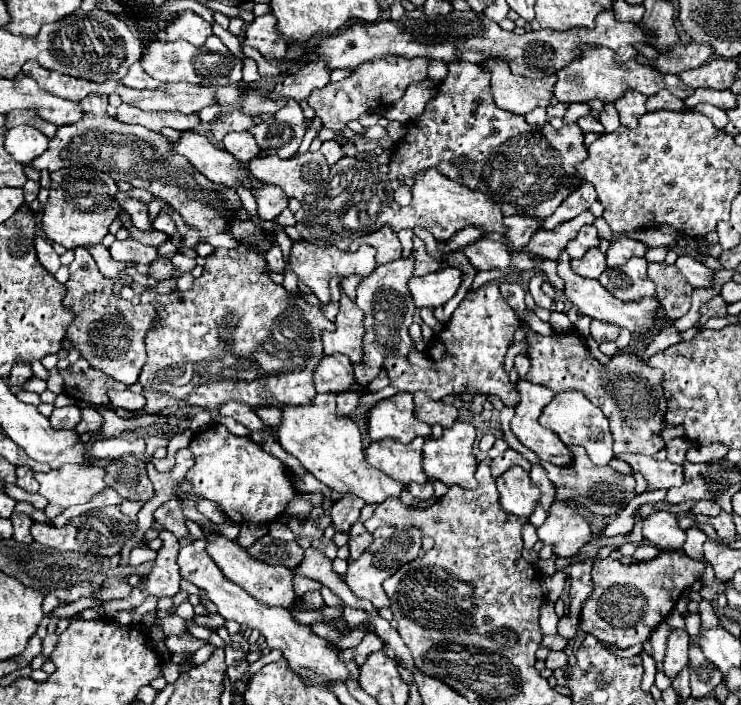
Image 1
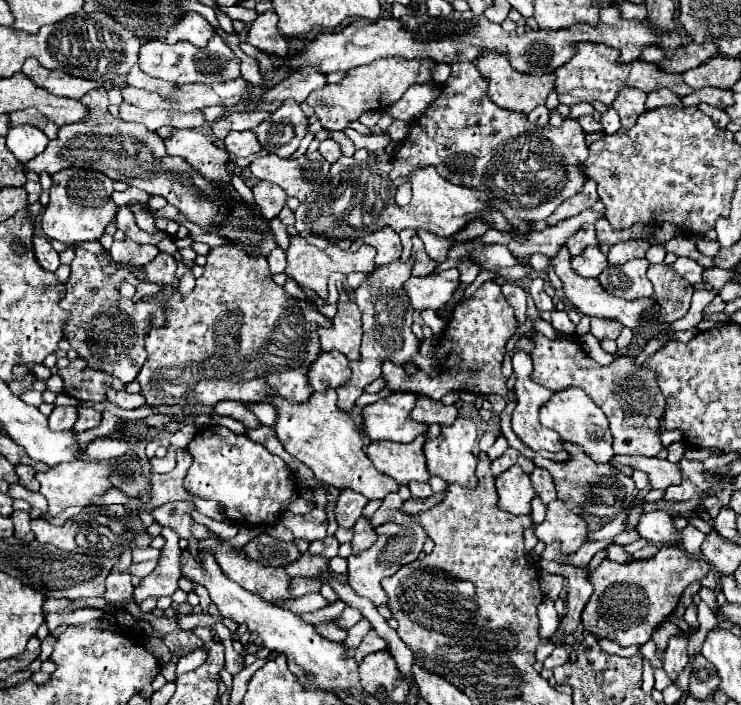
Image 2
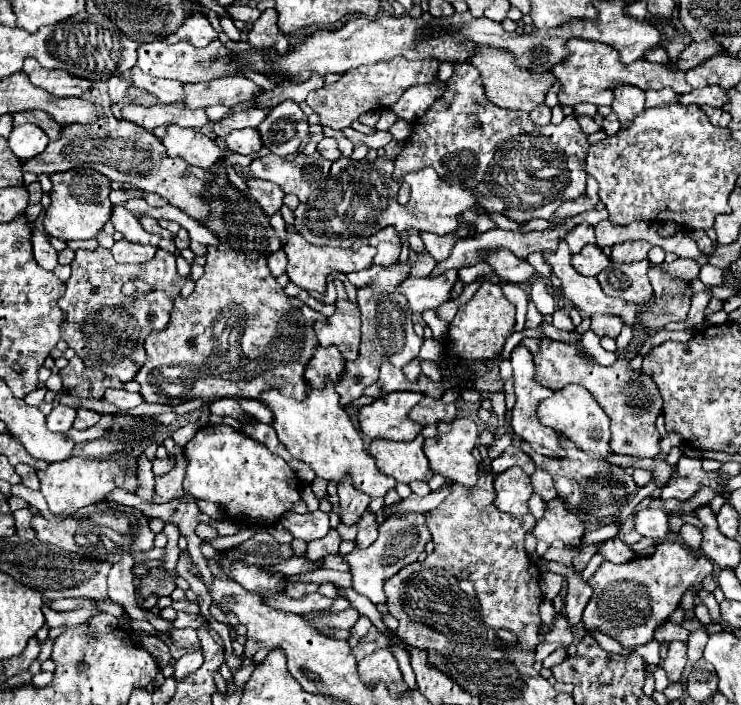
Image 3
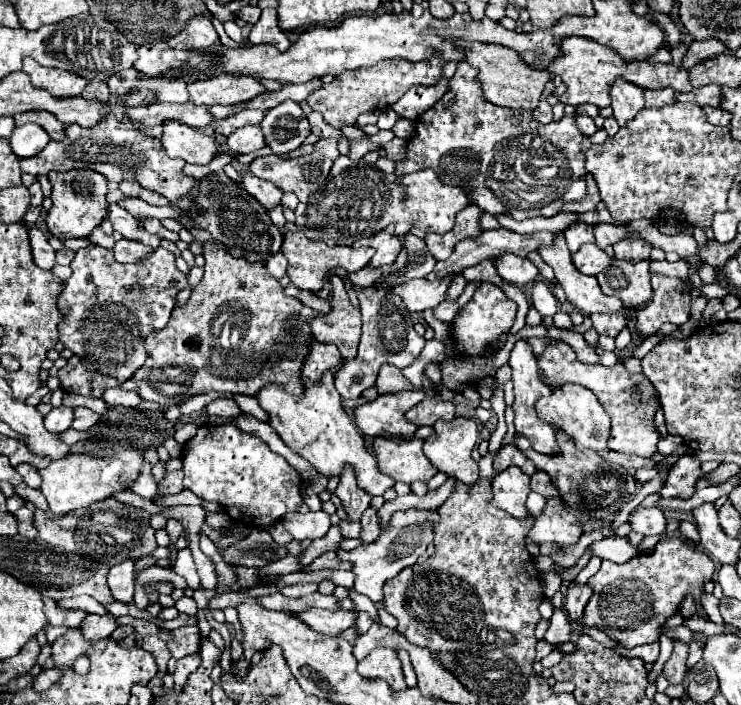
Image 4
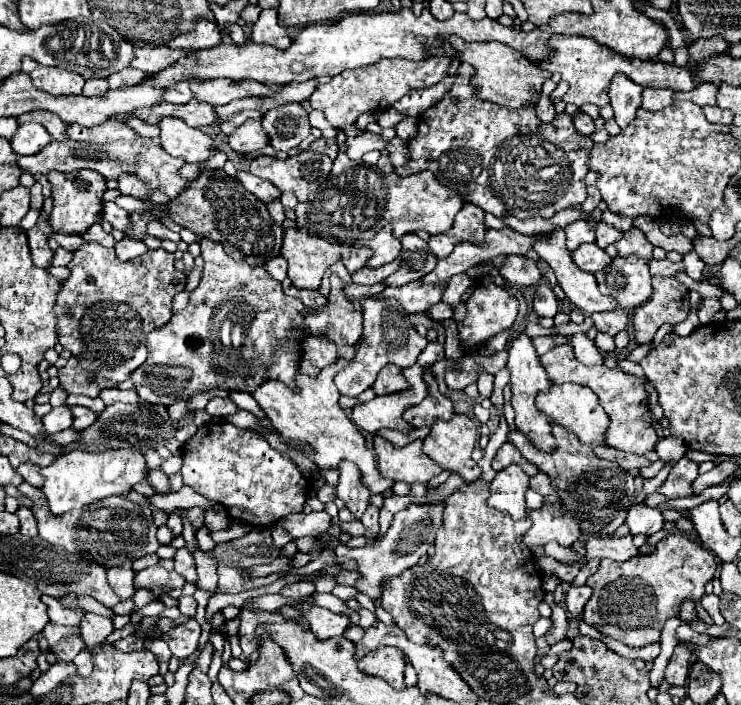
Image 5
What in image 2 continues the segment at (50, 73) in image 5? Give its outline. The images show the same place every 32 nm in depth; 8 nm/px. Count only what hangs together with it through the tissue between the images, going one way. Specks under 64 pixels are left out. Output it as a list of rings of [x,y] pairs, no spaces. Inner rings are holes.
[[[26,60],[22,66],[22,72],[40,88],[48,90],[54,96],[64,98],[82,98],[86,92],[90,92],[94,86],[90,86],[88,80],[74,78],[60,70],[46,70],[36,60]],[[90,88],[90,90],[88,90]]]

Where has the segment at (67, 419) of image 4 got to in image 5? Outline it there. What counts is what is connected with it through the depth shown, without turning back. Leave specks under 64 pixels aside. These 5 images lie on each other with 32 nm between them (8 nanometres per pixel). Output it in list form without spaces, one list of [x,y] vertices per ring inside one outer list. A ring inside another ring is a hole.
[[[58,406],[58,408],[52,408],[44,418],[42,418],[42,424],[44,424],[44,430],[48,434],[52,432],[60,432],[60,430],[66,430],[72,426],[72,414],[68,410],[68,406]]]

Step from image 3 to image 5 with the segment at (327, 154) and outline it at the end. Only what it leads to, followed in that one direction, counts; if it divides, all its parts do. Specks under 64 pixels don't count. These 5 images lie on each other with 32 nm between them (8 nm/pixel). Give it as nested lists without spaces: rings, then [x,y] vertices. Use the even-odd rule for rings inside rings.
[[[320,138],[320,140],[314,140],[314,142],[310,144],[310,150],[312,150],[312,152],[318,152],[318,154],[326,154],[326,156],[330,156],[332,160],[334,160],[336,154],[338,154],[338,146],[336,146],[334,138]]]

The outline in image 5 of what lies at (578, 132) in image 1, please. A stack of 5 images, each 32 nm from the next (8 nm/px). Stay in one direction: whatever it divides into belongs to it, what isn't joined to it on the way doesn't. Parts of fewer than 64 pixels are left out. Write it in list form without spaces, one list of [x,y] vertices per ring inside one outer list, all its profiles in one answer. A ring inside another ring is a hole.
[[[460,64],[458,80],[454,82],[452,90],[418,118],[418,134],[408,140],[410,160],[404,166],[396,168],[396,174],[410,176],[422,170],[430,170],[438,178],[438,182],[442,182],[442,186],[458,190],[462,198],[466,198],[466,202],[474,202],[484,212],[490,212],[498,218],[516,216],[518,220],[548,220],[564,208],[582,204],[586,200],[584,176],[588,174],[590,150],[594,146],[592,138],[580,136],[574,130],[572,116],[566,112],[556,114],[552,122],[542,122],[536,116],[536,106],[510,110],[506,106],[494,106],[494,102],[474,98],[470,76],[472,68],[468,64]]]

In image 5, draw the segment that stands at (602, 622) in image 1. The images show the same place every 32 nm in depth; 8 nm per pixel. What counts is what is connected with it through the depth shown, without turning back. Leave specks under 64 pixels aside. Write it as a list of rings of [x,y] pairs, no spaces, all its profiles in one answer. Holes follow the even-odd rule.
[[[684,532],[668,534],[658,542],[656,552],[652,554],[638,554],[626,562],[614,562],[604,558],[596,574],[592,574],[586,582],[594,592],[584,606],[582,618],[598,632],[616,638],[632,648],[642,648],[660,642],[660,632],[664,628],[664,622],[680,614],[680,606],[684,600],[692,600],[694,604],[700,602],[700,598],[704,596],[704,586],[714,578],[714,570],[716,570],[716,558],[708,554],[708,550],[702,546],[702,542],[698,542],[698,538]]]

